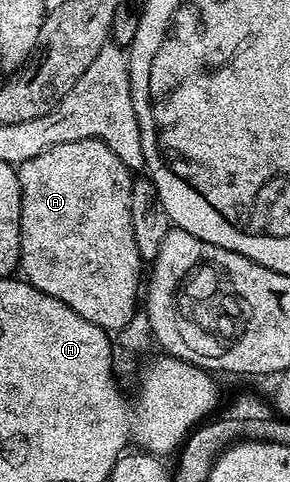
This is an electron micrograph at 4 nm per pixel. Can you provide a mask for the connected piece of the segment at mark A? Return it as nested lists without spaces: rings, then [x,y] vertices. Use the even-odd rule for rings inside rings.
[[[85,139],[84,141],[68,141],[64,145],[52,145],[52,149],[44,149],[36,157],[28,161],[17,164],[18,180],[20,181],[20,257],[18,265],[21,274],[27,283],[30,283],[40,293],[48,297],[56,297],[56,301],[64,301],[68,309],[75,311],[84,321],[92,321],[92,325],[102,328],[107,333],[117,333],[122,328],[130,324],[130,319],[136,313],[134,302],[139,302],[140,287],[138,291],[138,282],[144,279],[144,260],[138,246],[136,237],[132,233],[132,213],[130,212],[130,187],[132,182],[132,172],[130,168],[124,166],[120,157],[108,145],[104,145],[99,139]]]

